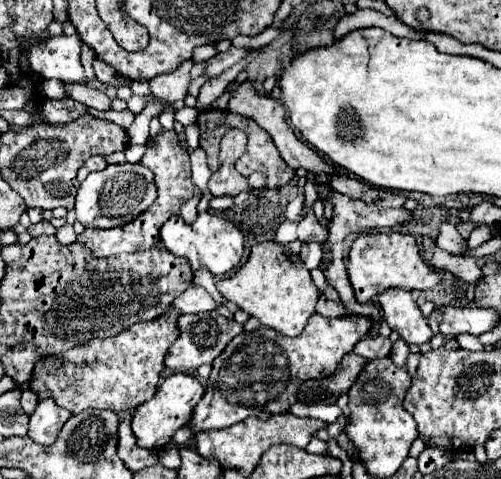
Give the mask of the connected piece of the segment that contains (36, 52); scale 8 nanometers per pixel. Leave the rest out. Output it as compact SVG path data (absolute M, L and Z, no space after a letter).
M78 35L72 37L48 37L28 49L28 63L40 77L52 77L58 81L86 81L80 63L82 41Z

